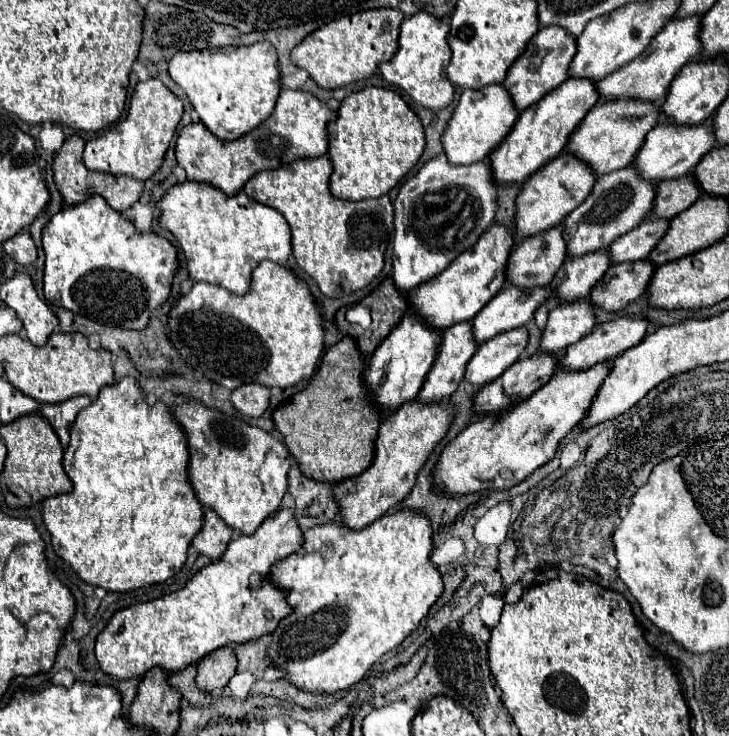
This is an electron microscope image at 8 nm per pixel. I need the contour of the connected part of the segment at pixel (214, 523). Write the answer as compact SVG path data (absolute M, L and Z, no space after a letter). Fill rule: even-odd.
M206 509L204 511L204 525L194 535L192 545L210 559L220 559L228 547L228 541L232 539L232 529L218 517L216 511Z

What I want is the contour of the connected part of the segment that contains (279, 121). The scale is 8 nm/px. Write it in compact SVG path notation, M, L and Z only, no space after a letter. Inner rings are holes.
M282 89L274 107L274 113L260 123L254 131L246 133L236 141L222 141L214 137L202 123L190 123L180 131L176 141L176 161L186 171L188 181L208 183L226 195L234 195L242 189L250 175L266 169L278 169L294 159L318 157L328 151L326 125L334 119L322 101L304 91Z

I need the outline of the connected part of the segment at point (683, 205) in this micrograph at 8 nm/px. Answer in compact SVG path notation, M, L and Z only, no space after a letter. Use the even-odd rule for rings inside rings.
M692 175L680 177L678 181L662 181L656 187L656 199L650 217L652 219L674 219L678 213L686 211L700 197L700 189Z

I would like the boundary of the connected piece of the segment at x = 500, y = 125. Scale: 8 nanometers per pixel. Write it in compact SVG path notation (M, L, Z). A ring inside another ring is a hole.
M490 85L486 89L466 89L460 95L460 103L454 109L444 133L442 147L450 165L470 165L478 161L486 161L490 151L508 135L518 111L510 101L510 95L502 85Z

